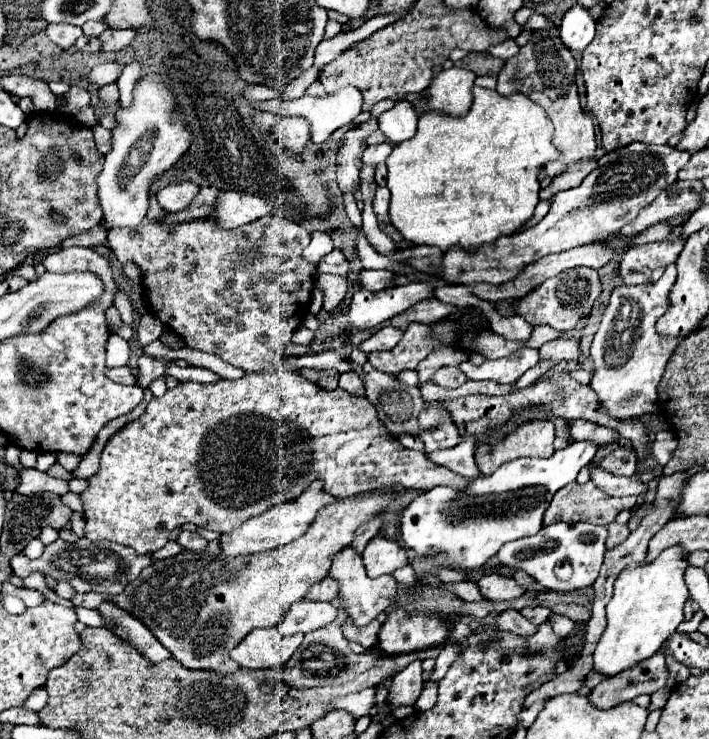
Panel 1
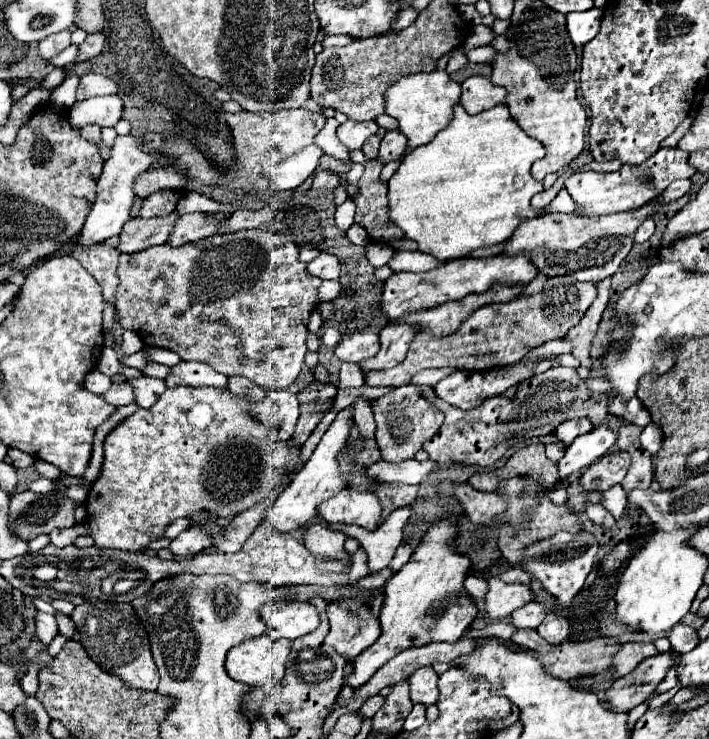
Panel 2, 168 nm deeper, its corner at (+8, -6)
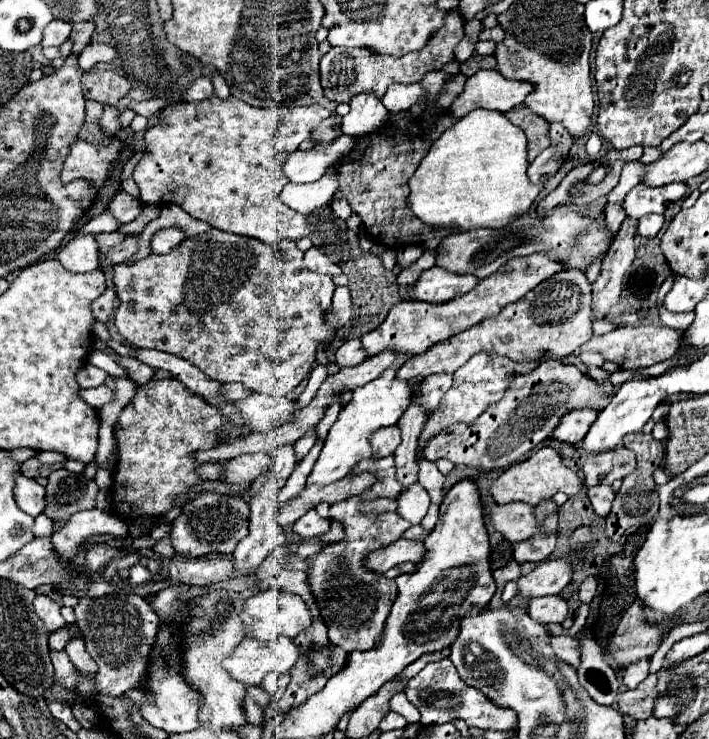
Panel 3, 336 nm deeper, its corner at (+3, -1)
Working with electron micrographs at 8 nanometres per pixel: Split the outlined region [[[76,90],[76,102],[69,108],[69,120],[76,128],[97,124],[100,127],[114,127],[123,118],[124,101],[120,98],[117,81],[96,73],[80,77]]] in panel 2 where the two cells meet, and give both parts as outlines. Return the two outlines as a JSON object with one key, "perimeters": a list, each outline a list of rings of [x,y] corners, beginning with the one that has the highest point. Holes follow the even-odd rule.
{"perimeters":[[[[89,73],[80,77],[76,90],[76,101],[104,95],[117,95],[119,87],[117,81],[96,73]]],[[[104,95],[76,101],[69,108],[69,120],[76,128],[97,124],[114,127],[123,118],[124,101],[120,95]]]]}

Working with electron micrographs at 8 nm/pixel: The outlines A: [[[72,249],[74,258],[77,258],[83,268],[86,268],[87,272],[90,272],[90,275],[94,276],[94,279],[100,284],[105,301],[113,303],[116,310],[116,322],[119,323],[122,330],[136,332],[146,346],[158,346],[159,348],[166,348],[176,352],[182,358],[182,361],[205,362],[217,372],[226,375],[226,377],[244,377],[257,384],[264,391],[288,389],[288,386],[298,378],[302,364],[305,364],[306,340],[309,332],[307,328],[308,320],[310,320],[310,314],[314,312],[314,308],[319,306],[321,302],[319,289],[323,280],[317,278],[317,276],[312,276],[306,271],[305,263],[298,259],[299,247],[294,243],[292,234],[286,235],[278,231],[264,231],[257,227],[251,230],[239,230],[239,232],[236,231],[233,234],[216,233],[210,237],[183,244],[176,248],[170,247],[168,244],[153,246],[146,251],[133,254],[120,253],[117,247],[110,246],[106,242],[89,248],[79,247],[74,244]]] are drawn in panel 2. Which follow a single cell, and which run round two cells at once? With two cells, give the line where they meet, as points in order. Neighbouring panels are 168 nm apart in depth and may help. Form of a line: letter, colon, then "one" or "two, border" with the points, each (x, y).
A: two, border (120, 253), (116, 269), (118, 283), (115, 288), (113, 303)

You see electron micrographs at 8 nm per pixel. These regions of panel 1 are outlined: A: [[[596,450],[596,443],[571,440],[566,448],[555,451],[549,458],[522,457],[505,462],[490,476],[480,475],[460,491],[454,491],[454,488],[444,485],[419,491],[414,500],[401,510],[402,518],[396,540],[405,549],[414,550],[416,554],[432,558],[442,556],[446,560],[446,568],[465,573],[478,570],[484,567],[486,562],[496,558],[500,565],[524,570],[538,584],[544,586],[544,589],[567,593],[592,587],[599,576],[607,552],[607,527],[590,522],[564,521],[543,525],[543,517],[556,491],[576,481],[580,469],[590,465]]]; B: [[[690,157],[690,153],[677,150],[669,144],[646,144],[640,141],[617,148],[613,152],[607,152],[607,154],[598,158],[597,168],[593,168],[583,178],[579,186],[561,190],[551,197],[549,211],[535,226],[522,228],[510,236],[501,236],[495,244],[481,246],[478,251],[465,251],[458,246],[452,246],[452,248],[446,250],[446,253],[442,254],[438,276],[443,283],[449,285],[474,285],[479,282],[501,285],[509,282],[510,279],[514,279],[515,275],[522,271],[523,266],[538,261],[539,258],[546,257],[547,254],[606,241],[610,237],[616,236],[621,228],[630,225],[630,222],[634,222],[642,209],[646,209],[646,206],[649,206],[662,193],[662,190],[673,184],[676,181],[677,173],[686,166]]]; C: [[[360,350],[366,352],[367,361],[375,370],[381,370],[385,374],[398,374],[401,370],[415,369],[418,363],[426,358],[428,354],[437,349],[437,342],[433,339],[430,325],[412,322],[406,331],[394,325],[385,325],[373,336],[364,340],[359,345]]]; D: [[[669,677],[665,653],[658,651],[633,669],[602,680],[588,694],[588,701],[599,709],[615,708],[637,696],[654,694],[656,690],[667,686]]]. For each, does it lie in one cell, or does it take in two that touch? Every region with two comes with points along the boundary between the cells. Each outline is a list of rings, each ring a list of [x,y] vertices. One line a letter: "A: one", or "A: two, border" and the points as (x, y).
A: two, border (543, 525), (532, 535), (508, 541), (497, 552), (496, 557)
B: one
C: two, border (404, 331), (391, 349), (371, 351), (367, 355)
D: one

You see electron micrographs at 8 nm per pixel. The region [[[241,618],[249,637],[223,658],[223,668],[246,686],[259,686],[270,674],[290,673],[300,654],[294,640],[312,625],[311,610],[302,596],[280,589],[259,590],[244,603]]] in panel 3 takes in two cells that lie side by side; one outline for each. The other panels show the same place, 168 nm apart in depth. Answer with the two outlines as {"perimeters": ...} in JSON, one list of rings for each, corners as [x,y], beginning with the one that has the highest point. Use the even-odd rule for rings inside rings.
{"perimeters":[[[[272,588],[259,590],[257,594],[249,597],[244,603],[241,618],[248,636],[262,641],[272,640],[278,636],[295,640],[302,631],[308,630],[312,625],[311,610],[308,609],[302,596]]],[[[278,636],[272,640],[259,640],[253,638],[244,638],[235,650],[223,658],[223,668],[230,673],[234,679],[246,686],[259,686],[263,679],[270,674],[285,675],[290,673],[293,666],[299,658],[300,652],[294,640],[285,636]]]]}

